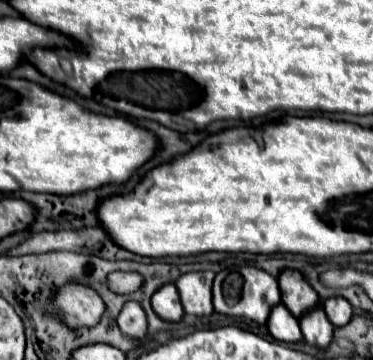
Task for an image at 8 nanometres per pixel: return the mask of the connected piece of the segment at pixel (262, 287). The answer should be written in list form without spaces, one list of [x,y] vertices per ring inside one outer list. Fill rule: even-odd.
[[[230,266],[216,274],[214,278],[214,310],[226,316],[250,318],[258,324],[266,324],[272,304],[280,304],[278,282],[272,274],[256,266]]]

